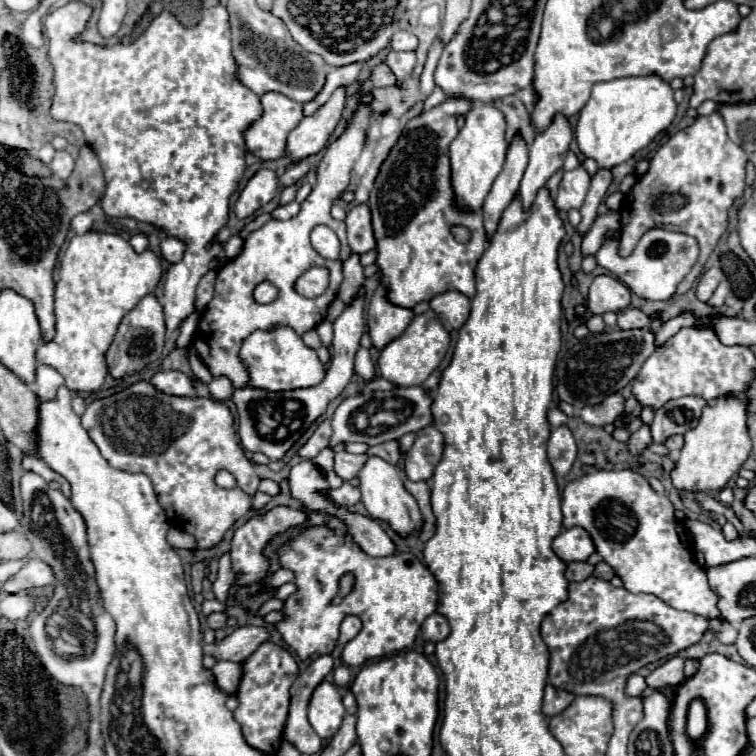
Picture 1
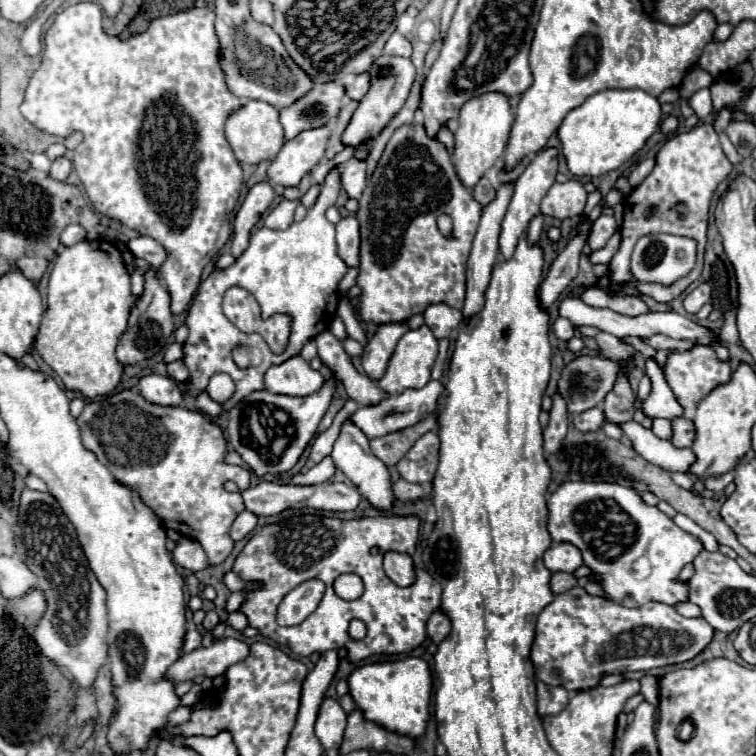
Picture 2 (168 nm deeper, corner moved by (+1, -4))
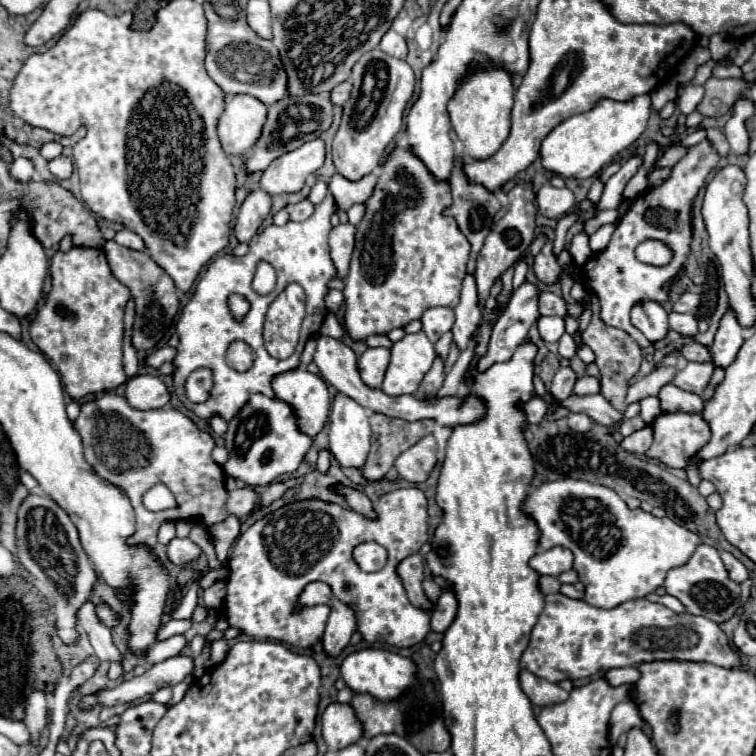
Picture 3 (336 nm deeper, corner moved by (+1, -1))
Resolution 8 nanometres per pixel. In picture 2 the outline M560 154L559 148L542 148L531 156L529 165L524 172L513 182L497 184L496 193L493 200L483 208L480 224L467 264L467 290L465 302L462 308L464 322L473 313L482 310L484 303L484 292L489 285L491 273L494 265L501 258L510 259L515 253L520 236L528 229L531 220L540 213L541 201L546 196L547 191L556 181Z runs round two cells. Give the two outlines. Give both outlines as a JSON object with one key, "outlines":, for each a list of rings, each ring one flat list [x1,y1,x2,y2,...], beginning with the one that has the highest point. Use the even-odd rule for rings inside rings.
{"outlines":[[[542,148,531,156,529,165,524,172,517,178,514,184,513,197,509,202,507,213,501,223,501,235,499,239,499,250,501,258,510,259,515,253,517,243,520,236,528,229,531,220,540,213,541,201,546,196,547,191,556,181,557,169,559,168,559,160,557,156,560,154,559,148]],[[513,182,497,184,496,193,493,200,491,200,491,202,489,202,489,204,485,205,483,208,480,224,472,244,472,249,467,264,467,290,465,302,462,308,464,322,466,322,470,316,473,316,473,313,482,310,482,305,484,303,484,292,489,285,489,279,491,279,493,267,496,265,496,263,498,263,499,260,501,260,499,250,501,223,505,218,509,202,513,197,513,189]]]}

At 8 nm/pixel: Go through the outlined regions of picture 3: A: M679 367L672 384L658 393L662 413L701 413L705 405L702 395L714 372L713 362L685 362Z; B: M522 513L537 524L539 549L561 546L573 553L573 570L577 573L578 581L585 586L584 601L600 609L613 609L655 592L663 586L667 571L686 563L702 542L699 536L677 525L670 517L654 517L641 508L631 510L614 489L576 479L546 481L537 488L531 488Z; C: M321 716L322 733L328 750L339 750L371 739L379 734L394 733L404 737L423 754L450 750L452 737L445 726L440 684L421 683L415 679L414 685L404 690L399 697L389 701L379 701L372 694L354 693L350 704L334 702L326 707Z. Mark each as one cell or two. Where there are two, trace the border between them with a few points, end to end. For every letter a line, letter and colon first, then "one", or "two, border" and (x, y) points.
A: two, border (672, 384), (687, 391), (701, 396)
B: one
C: two, border (349, 704), (355, 710), (355, 715), (363, 726), (364, 738)

